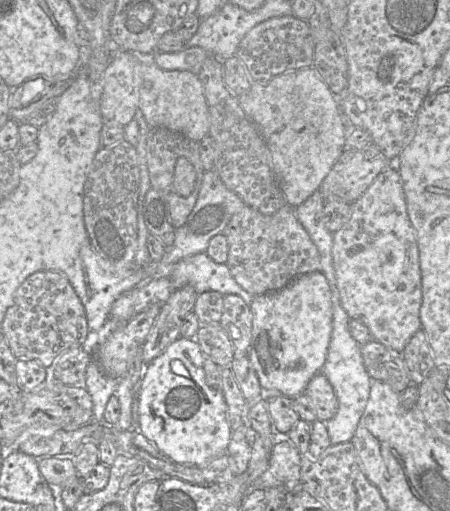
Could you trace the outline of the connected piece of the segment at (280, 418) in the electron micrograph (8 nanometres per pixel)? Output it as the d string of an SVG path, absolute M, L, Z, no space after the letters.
M261 387L261 399L266 401L270 420L278 434L287 435L300 419L294 409L294 400L282 395L277 390L267 390Z

